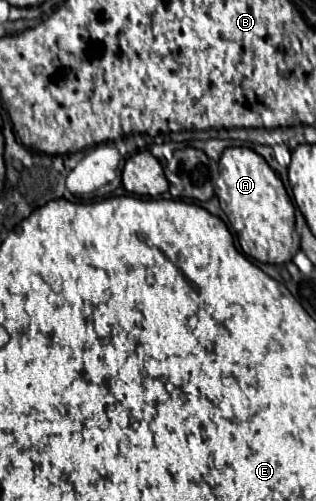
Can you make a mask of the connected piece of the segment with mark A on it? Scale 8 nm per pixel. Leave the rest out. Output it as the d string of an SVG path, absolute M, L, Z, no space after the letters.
M225 148L219 160L219 174L214 179L214 190L223 212L237 232L243 254L267 264L285 264L299 251L300 245L293 241L295 206L289 200L283 182L263 156L249 148Z

